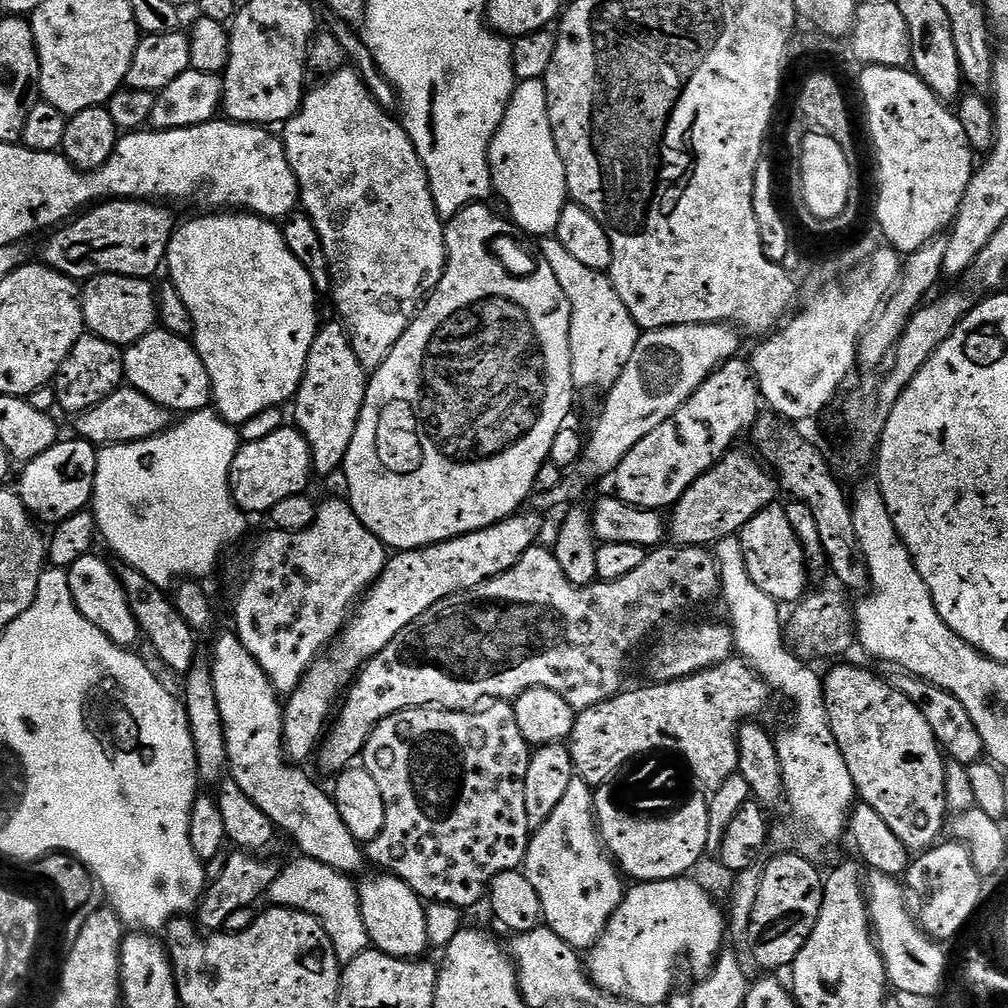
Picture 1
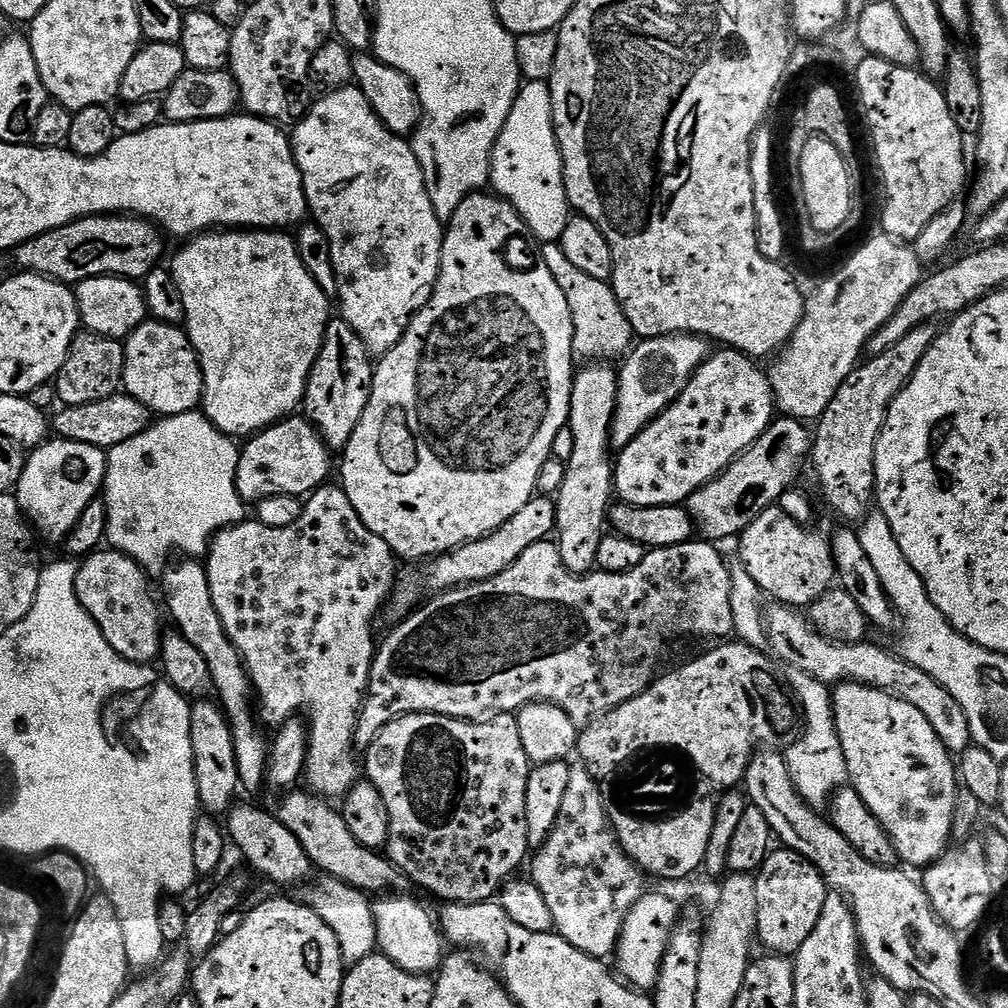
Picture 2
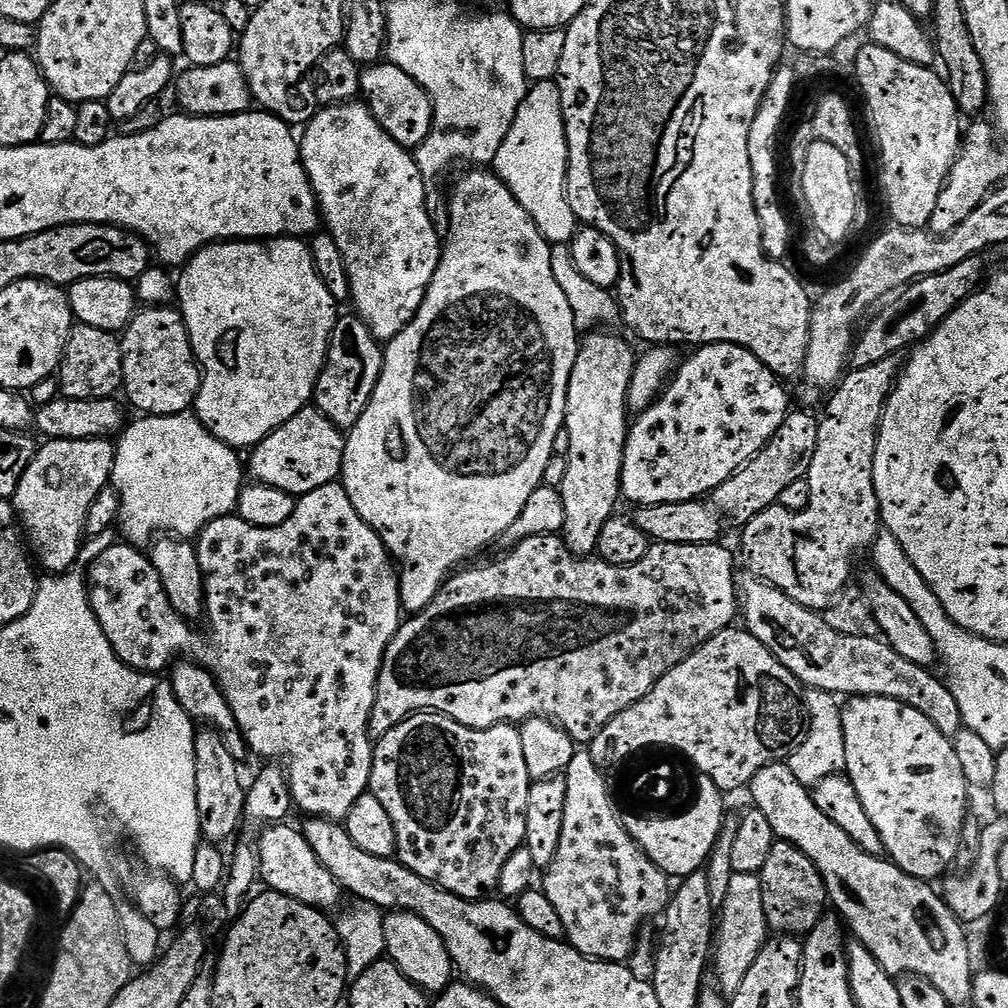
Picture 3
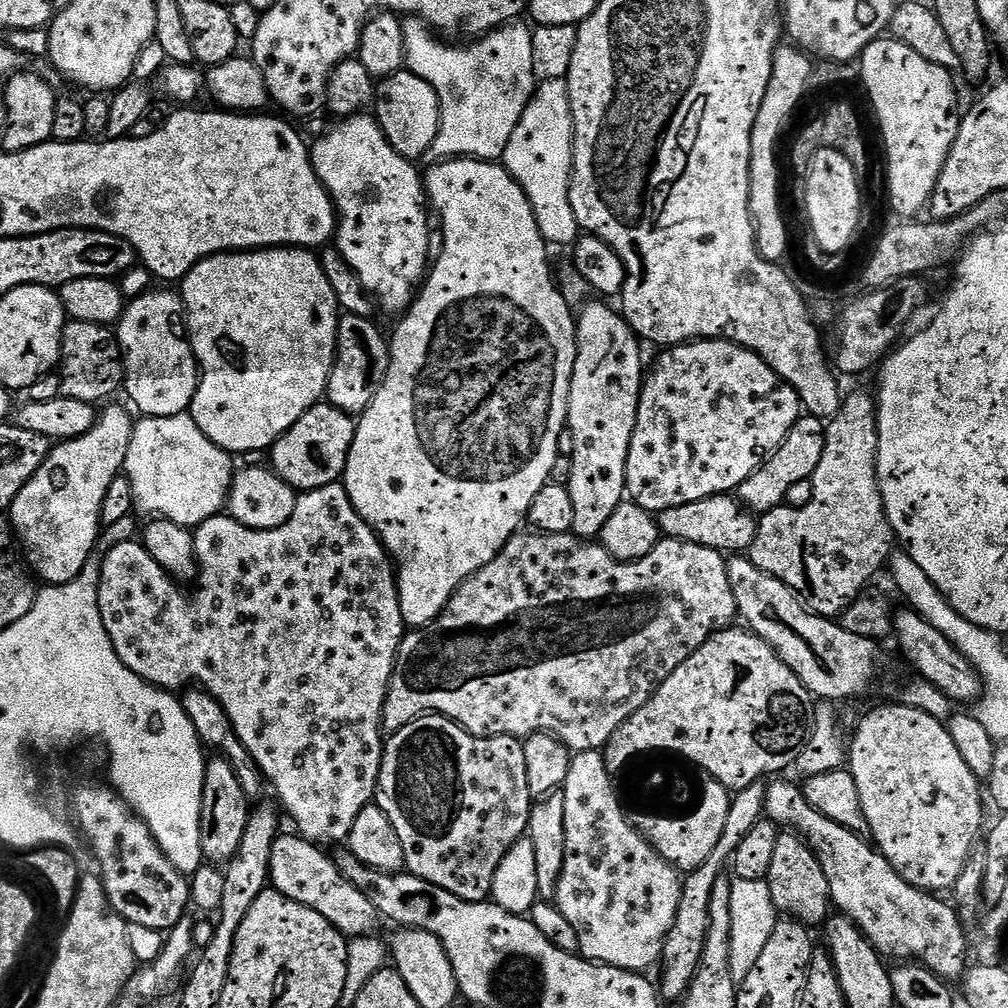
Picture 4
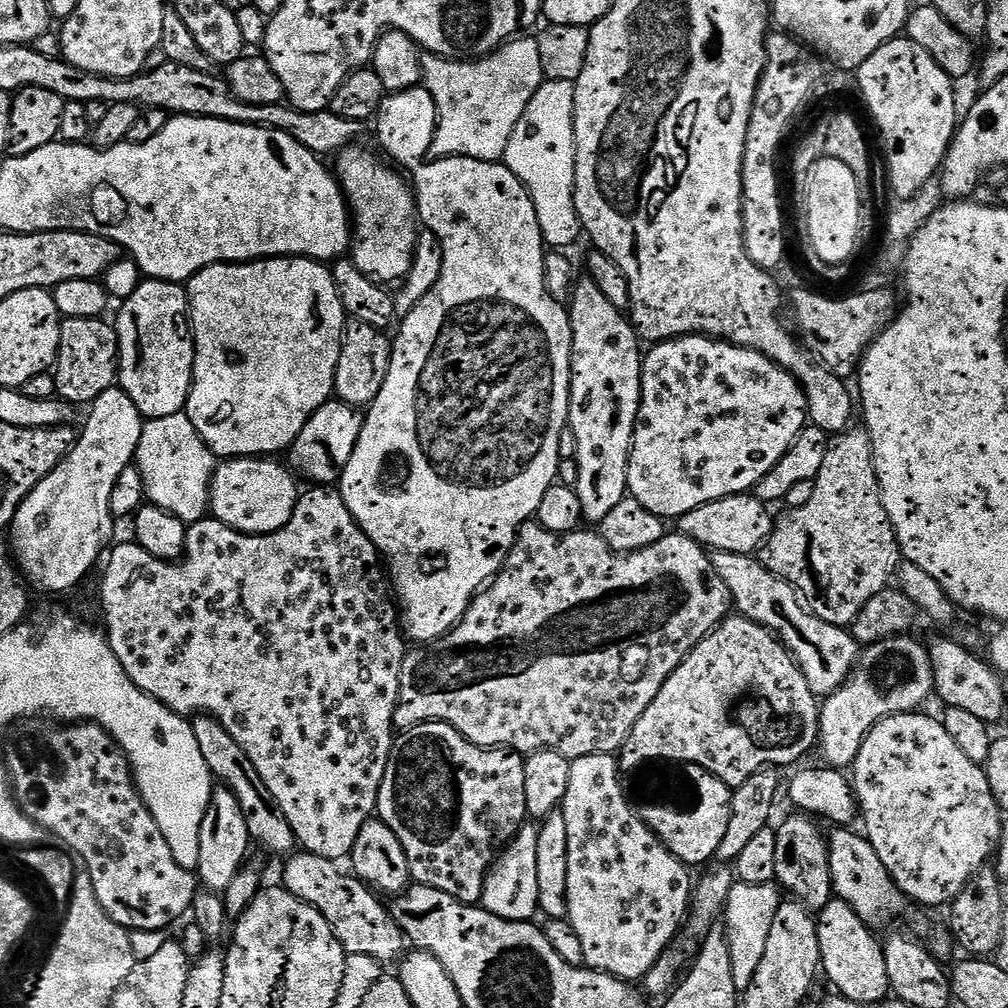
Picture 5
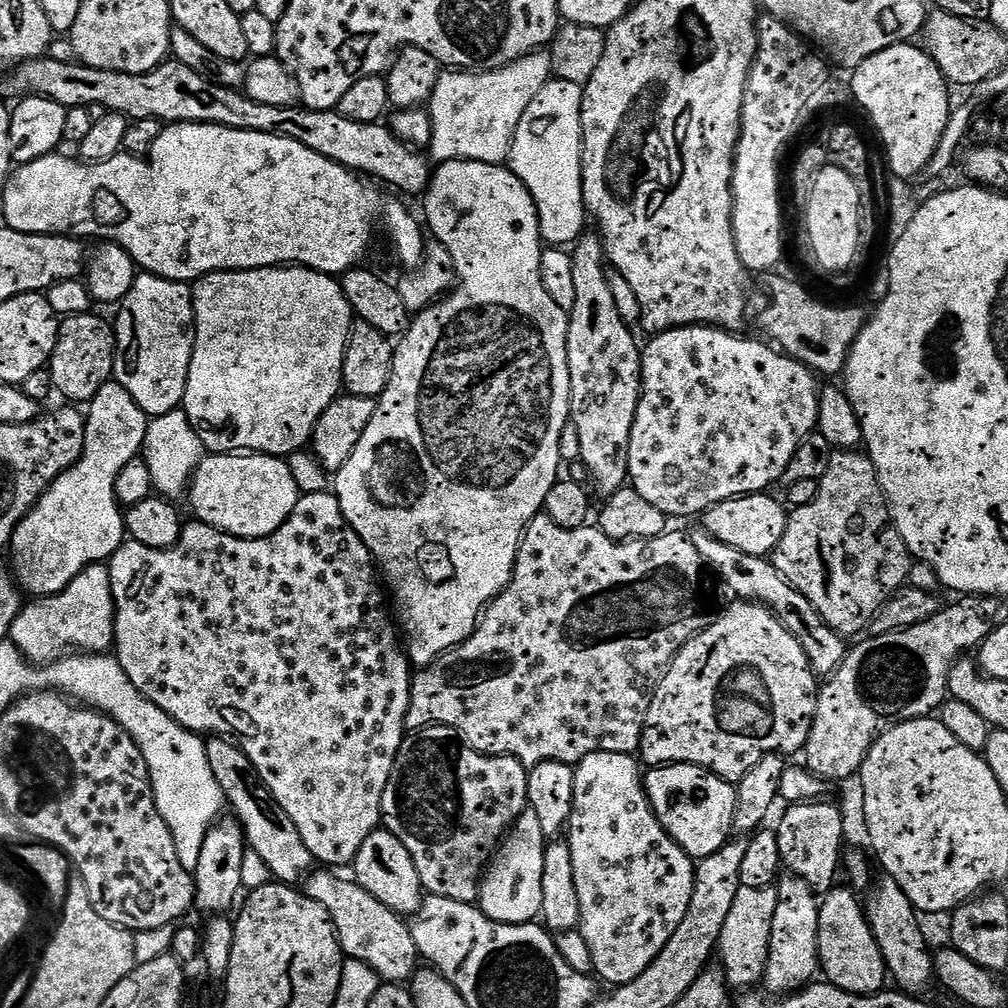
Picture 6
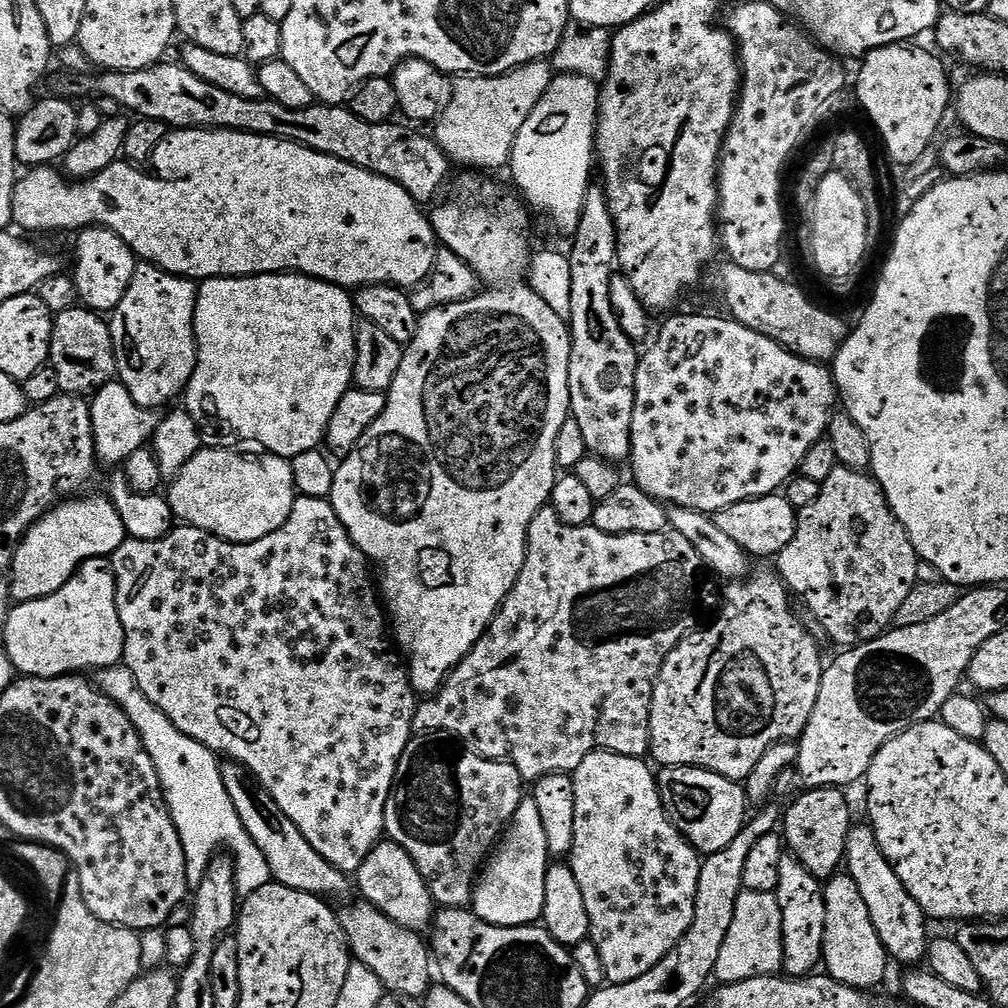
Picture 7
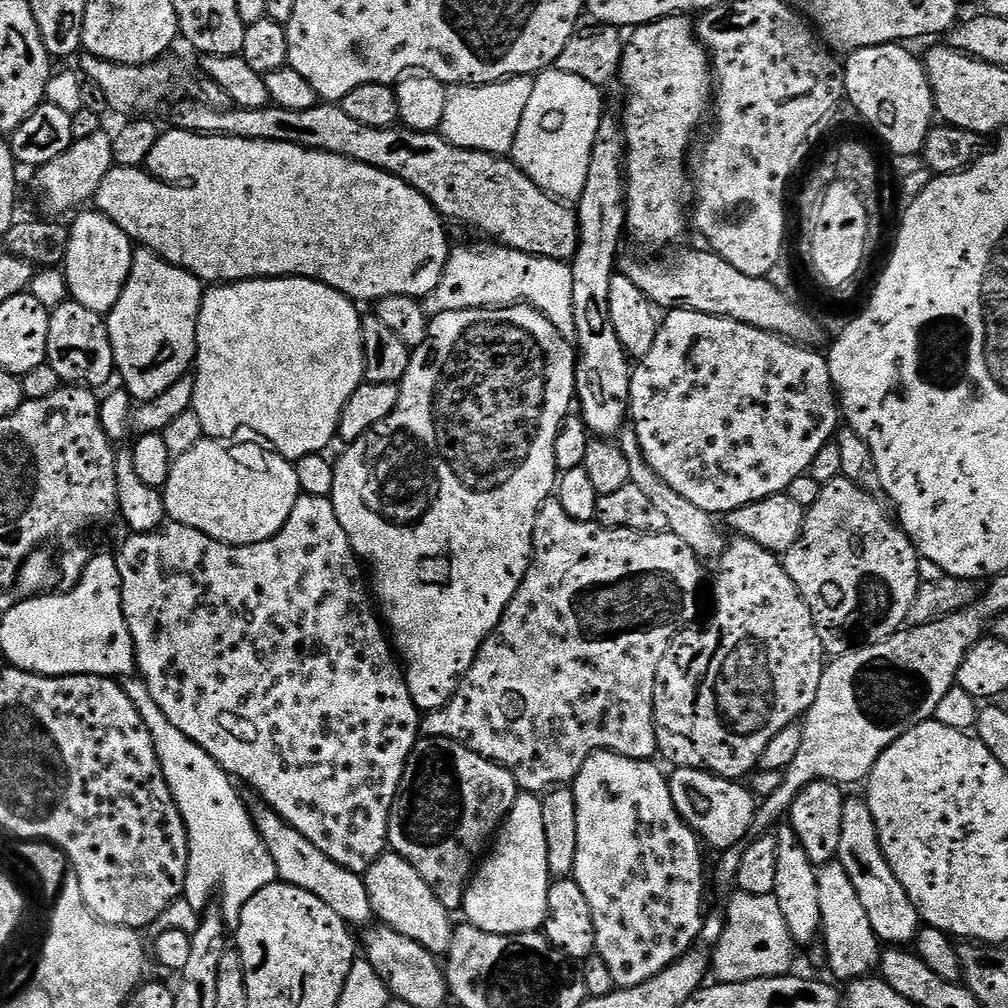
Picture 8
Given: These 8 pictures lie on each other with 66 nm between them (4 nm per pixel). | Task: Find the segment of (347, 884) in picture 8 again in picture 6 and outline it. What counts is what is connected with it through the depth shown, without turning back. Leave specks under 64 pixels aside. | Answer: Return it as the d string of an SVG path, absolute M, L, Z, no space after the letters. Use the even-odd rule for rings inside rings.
M212 736L205 743L204 753L230 812L232 808L231 815L242 826L251 855L262 858L269 873L279 883L299 885L313 871L312 855L310 850L306 850L306 842L302 842L302 834L298 834L298 826L290 822L290 814L286 814L286 810L278 806L274 794L270 794L258 770L254 770L254 762L246 758L239 744L222 736Z

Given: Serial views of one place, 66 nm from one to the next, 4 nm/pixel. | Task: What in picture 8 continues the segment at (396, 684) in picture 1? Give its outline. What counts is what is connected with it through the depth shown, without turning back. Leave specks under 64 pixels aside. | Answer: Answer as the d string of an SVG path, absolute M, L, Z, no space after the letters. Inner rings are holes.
M555 498L548 499L538 510L538 518L534 522L532 561L528 567L526 578L520 583L518 590L514 594L514 598L506 606L506 610L498 622L498 626L488 635L486 642L481 646L479 654L474 658L474 662L470 666L468 673L462 677L460 687L452 695L450 702L446 702L446 706L442 706L438 710L427 713L421 719L421 737L429 740L457 740L458 743L465 744L472 752L476 752L482 758L492 760L494 763L502 765L506 770L510 770L510 774L514 774L514 782L520 792L535 792L537 794L547 793L557 786L571 785L575 781L576 775L582 770L584 763L595 752L617 752L619 756L625 756L626 758L652 760L658 752L656 747L656 723L654 722L654 682L658 674L658 666L662 662L666 650L672 645L673 638L680 631L687 629L691 625L688 623L696 616L696 595L700 592L700 564L702 564L702 560L701 557L696 555L696 551L690 546L686 546L686 542L682 542L682 538L678 538L672 532L635 532L634 530L622 530L621 528L604 528L601 524L595 522L578 522L574 518L570 518L570 514L566 514L566 510L562 510L562 502L558 502Z

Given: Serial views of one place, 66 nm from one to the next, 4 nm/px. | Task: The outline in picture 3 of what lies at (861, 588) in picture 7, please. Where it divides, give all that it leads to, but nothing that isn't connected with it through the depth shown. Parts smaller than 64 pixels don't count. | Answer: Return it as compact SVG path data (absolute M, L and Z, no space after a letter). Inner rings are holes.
M891 356L882 362L874 362L874 366L852 368L829 395L833 396L828 400L825 417L820 420L818 446L826 452L828 448L828 456L832 461L820 458L810 466L807 479L812 486L812 500L809 507L804 512L790 512L785 511L777 502L743 525L747 571L757 580L774 585L790 598L794 598L794 602L811 608L814 612L823 613L841 599L845 591L843 588L852 576L852 563L855 562L856 555L863 548L864 551L871 549L882 531L880 503L874 490L874 454L876 436L880 432L880 419L884 417L884 406L902 372L901 361L898 361L896 356Z

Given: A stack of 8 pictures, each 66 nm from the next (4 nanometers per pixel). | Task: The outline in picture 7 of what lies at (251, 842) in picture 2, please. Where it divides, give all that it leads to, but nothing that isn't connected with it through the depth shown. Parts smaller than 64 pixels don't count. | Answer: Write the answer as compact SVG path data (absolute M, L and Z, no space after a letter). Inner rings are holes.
M359 903L348 904L338 912L353 961L370 966L370 970L378 974L378 982L382 982L389 993L405 998L423 997L434 980L430 948L425 937L421 933L398 926L398 922L386 918L386 914L378 911L373 904Z

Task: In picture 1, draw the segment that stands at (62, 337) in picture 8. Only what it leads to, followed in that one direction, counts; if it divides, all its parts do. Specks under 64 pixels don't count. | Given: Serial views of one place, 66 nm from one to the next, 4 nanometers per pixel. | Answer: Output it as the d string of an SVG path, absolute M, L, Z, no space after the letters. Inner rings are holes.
M91 334L80 336L56 371L54 387L59 411L79 414L90 410L98 406L98 402L110 398L110 394L117 392L124 383L124 352L121 345L111 344Z

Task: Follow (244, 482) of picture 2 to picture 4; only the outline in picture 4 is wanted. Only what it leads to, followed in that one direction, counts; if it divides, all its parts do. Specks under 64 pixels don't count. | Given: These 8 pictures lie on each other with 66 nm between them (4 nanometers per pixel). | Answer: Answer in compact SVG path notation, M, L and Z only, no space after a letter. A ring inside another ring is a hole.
M316 404L270 449L270 467L297 493L313 492L322 486L337 483L346 470L350 446L354 442L357 421L348 413L338 410L333 404Z

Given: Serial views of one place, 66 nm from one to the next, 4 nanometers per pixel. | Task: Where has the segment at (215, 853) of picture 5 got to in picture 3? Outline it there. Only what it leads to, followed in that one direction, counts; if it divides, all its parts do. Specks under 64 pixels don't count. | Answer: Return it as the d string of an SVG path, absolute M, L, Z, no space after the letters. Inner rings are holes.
M200 730L194 742L194 784L200 815L200 835L208 842L228 840L244 820L246 784L240 781L241 761L230 750L219 732Z

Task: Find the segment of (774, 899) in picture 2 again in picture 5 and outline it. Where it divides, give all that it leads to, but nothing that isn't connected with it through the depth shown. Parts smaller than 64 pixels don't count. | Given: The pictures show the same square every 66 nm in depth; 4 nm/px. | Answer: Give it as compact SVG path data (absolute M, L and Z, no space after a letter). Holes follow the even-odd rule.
M807 814L792 815L796 816L786 817L776 828L775 883L797 904L803 904L809 912L818 914L834 898L828 838L825 829L820 829L821 825L813 817Z

